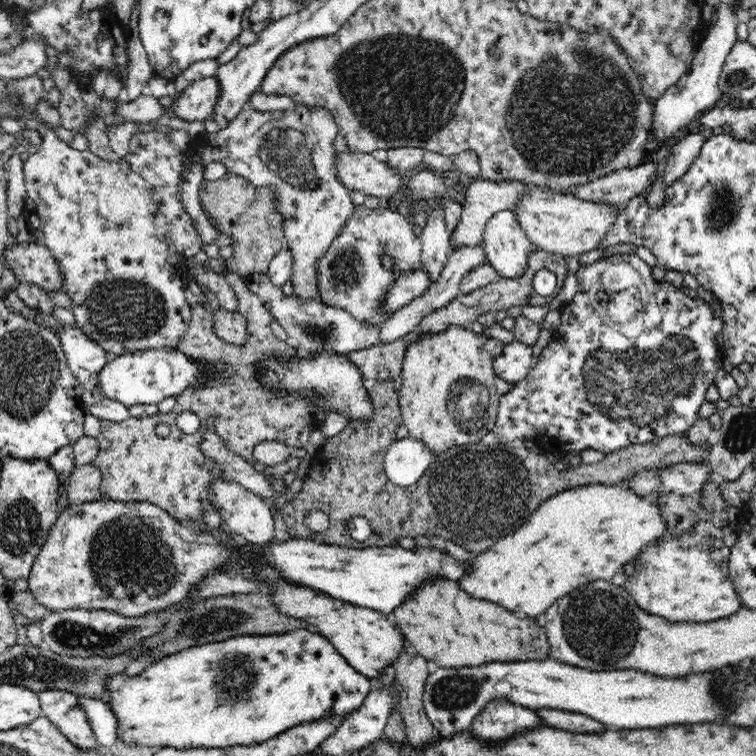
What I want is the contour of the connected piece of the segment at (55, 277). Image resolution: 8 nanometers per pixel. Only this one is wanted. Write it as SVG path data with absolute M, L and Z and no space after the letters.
M15 242L4 250L8 269L21 283L38 285L47 291L61 289L64 276L49 248L34 242Z

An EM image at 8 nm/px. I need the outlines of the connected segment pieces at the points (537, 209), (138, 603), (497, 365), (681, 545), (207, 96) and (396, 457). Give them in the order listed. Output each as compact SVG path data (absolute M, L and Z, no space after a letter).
M542 189L525 195L513 212L518 215L520 225L530 237L535 249L565 257L581 255L598 247L622 211L608 204L581 200L571 195Z
M90 501L69 505L61 512L50 529L46 544L36 556L30 576L29 590L36 601L53 612L70 609L116 610L126 616L169 609L185 597L191 584L210 571L223 567L229 554L242 542L227 530L203 531L194 535L189 526L174 520L167 512L149 502Z
M520 341L504 346L500 356L493 359L493 371L498 378L508 384L518 384L530 374L534 368L532 348L522 344Z
M698 520L698 526L690 534L658 539L644 547L640 553L640 562L634 576L625 578L621 585L626 589L639 608L654 616L662 616L670 622L712 622L736 614L743 607L740 595L734 588L729 575L729 558L731 548L724 544L722 529L714 526L710 520Z
M214 76L197 80L176 94L171 112L184 122L202 122L213 113L219 95L218 81Z
M398 439L384 454L384 471L399 487L415 486L429 470L436 454L422 440Z

